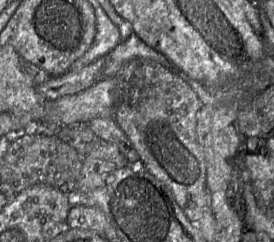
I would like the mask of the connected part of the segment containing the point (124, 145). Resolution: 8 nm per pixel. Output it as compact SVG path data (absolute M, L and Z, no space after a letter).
M95 118L87 124L99 139L115 144L129 164L140 164L137 151L113 118Z

